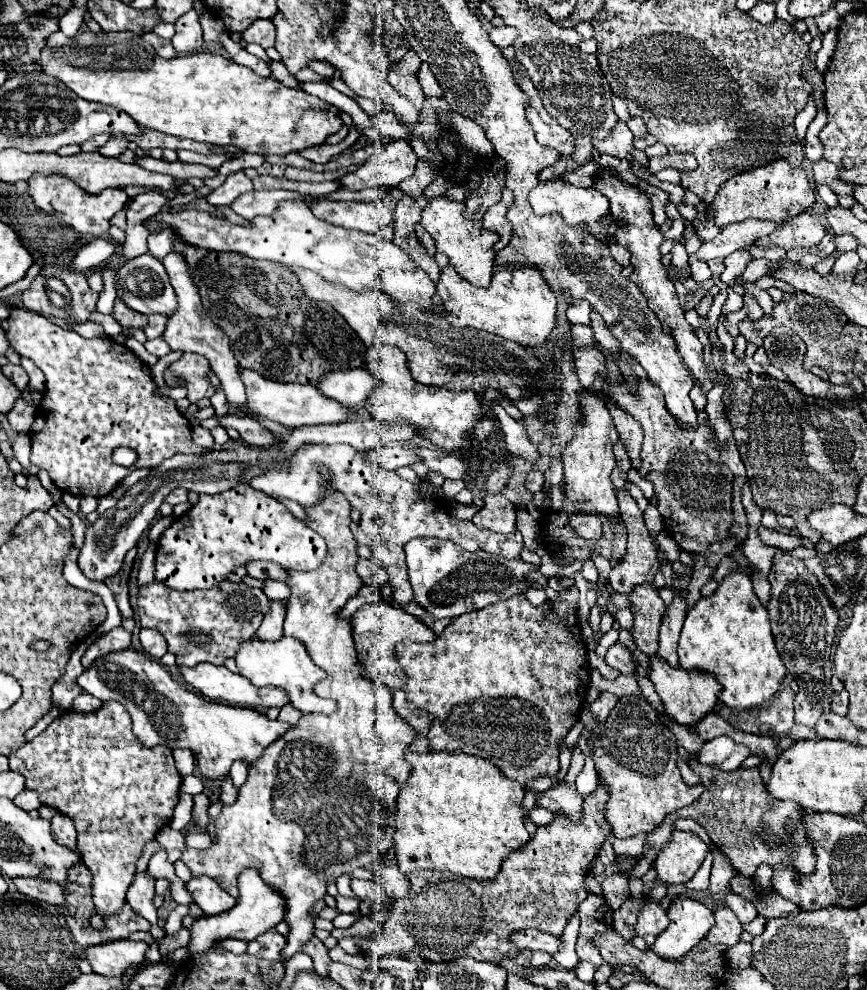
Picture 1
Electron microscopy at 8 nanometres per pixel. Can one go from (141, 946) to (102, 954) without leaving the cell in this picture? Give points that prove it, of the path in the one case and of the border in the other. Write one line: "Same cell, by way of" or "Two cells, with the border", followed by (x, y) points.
Same cell, by way of (104, 952)

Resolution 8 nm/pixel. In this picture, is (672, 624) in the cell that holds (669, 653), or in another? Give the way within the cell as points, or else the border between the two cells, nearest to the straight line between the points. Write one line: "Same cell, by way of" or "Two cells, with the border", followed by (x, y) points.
Same cell, by way of (674, 634)

